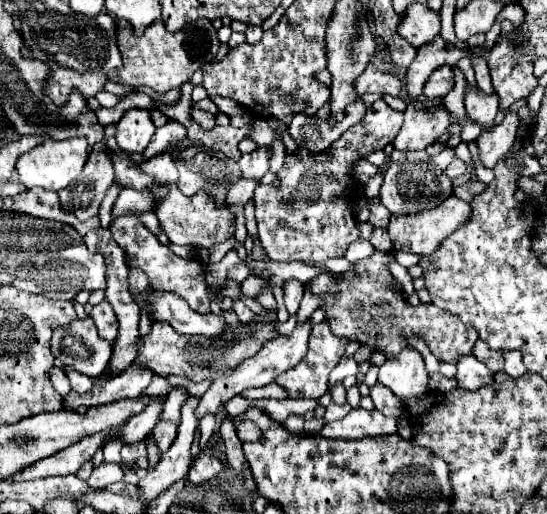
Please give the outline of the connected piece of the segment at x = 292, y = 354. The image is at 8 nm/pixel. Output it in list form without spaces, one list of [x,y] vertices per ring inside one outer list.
[[[306,320],[304,324],[298,324],[290,336],[278,336],[278,338],[274,338],[272,342],[268,342],[256,356],[244,360],[230,376],[224,376],[224,374],[222,374],[222,376],[214,378],[212,384],[210,384],[210,390],[202,396],[202,400],[200,400],[198,408],[196,408],[198,418],[202,418],[202,416],[208,414],[208,412],[212,412],[212,414],[218,412],[226,400],[230,400],[232,396],[240,394],[242,390],[246,390],[246,388],[256,388],[256,386],[266,386],[266,384],[274,382],[274,378],[276,378],[278,374],[282,374],[284,370],[290,370],[292,366],[296,366],[296,364],[306,356],[306,352],[308,352],[308,338],[310,338],[310,332],[312,332],[312,322]]]

